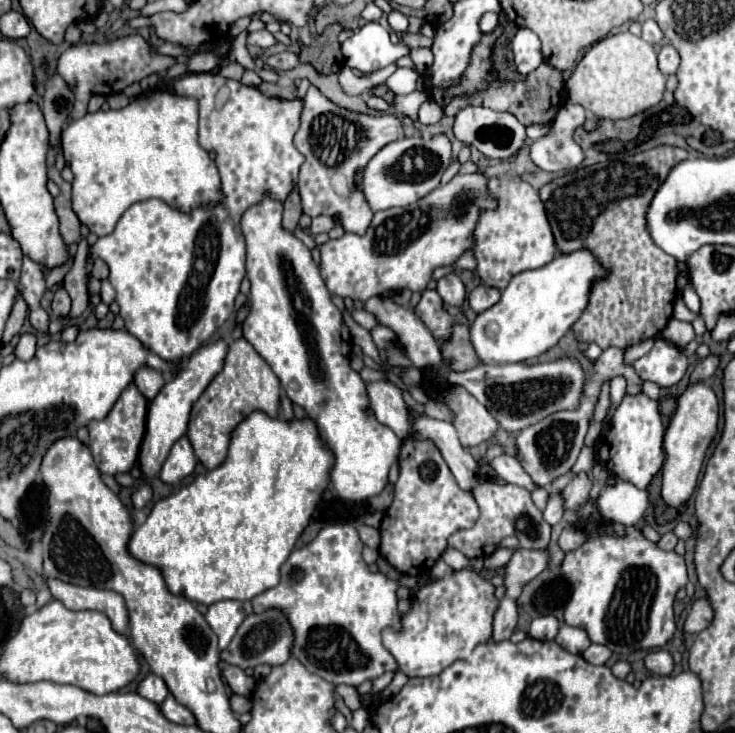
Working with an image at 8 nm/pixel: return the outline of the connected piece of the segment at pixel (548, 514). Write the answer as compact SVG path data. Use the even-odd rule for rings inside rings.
M549 496L547 508L543 511L543 518L555 526L563 516L563 506L561 506L561 496Z

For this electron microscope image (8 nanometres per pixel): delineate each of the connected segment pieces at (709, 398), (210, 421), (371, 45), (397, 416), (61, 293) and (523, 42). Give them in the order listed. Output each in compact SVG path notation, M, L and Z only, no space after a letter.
M705 382L689 384L689 388L679 396L677 410L669 422L669 428L665 432L665 464L661 468L663 474L663 488L661 496L669 506L679 506L689 500L697 486L697 478L703 466L705 452L717 434L717 420L719 420L719 402L715 392Z
M245 338L233 340L229 344L223 370L209 382L209 386L191 410L187 438L191 440L193 452L199 458L199 462L209 470L217 468L227 456L231 430L253 410L263 410L269 416L277 416L279 396L279 378L273 374L269 364L255 352L255 348Z
M367 22L359 32L341 44L341 52L347 66L371 74L409 54L409 48L403 44L393 44L387 28L383 28L379 22Z
M377 380L367 384L367 396L375 418L389 426L401 440L409 436L411 426L407 422L409 408L403 400L403 390L389 380Z
M59 288L53 298L53 312L55 316L67 316L69 310L71 310L71 298L65 288Z
M529 28L517 30L517 34L511 42L511 50L513 50L513 56L515 56L515 66L521 74L533 72L543 62L541 42L539 42L537 34L533 34Z

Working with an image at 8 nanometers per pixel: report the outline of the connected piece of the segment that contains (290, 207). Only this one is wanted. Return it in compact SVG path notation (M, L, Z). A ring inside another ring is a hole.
M291 192L289 198L285 200L285 210L283 210L283 228L287 232L293 232L297 228L301 216L301 200L297 192Z

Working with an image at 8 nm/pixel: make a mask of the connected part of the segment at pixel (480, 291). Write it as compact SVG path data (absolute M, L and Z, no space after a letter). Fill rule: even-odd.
M481 284L481 286L477 286L477 288L469 294L469 306L479 314L479 312L491 308L493 304L497 304L497 302L499 302L499 296L501 296L501 290Z

